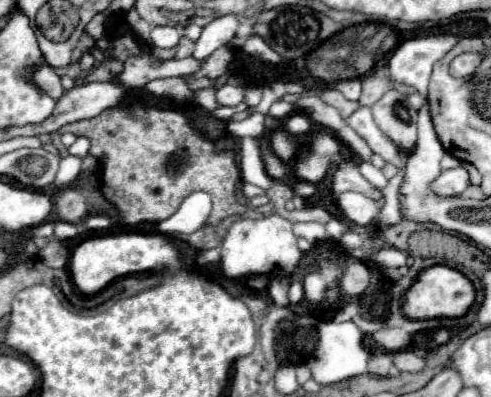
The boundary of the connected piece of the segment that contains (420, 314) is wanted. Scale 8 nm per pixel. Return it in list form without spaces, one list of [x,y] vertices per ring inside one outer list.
[[[437,264],[421,270],[415,282],[403,294],[401,312],[411,320],[429,320],[429,318],[461,318],[467,314],[469,306],[475,302],[475,288],[471,280],[449,266]]]

